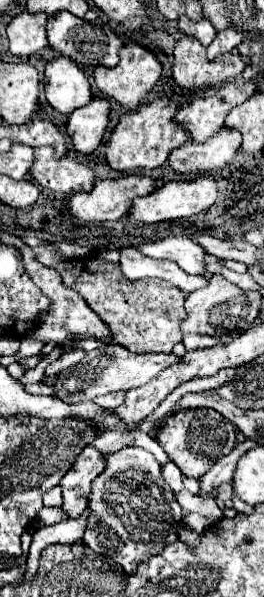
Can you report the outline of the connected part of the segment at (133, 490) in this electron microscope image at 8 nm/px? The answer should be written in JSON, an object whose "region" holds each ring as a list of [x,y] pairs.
{"region":[[[123,447],[117,453],[105,453],[105,471],[95,477],[87,507],[91,511],[87,519],[87,527],[83,533],[83,543],[91,547],[93,551],[111,557],[115,563],[119,563],[125,573],[133,573],[139,563],[149,561],[151,557],[163,553],[165,545],[175,543],[179,539],[179,529],[181,529],[181,519],[183,519],[183,509],[177,503],[171,487],[163,479],[163,465],[145,449],[141,447]]]}

